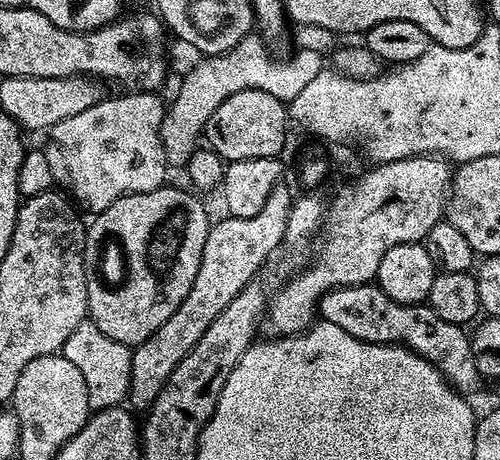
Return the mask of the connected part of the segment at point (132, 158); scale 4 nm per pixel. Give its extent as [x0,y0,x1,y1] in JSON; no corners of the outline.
[45,91,169,213]

